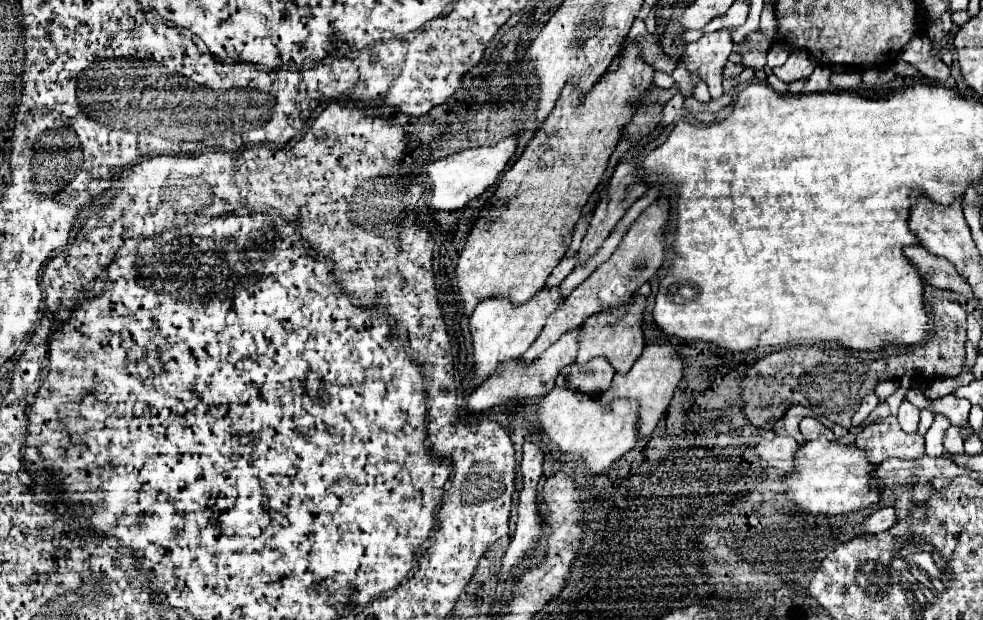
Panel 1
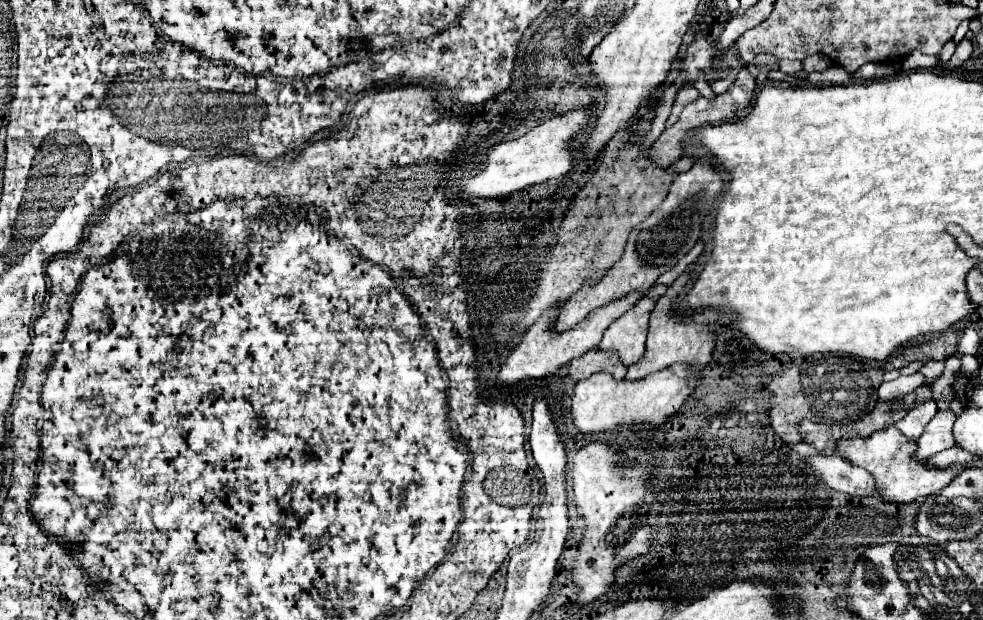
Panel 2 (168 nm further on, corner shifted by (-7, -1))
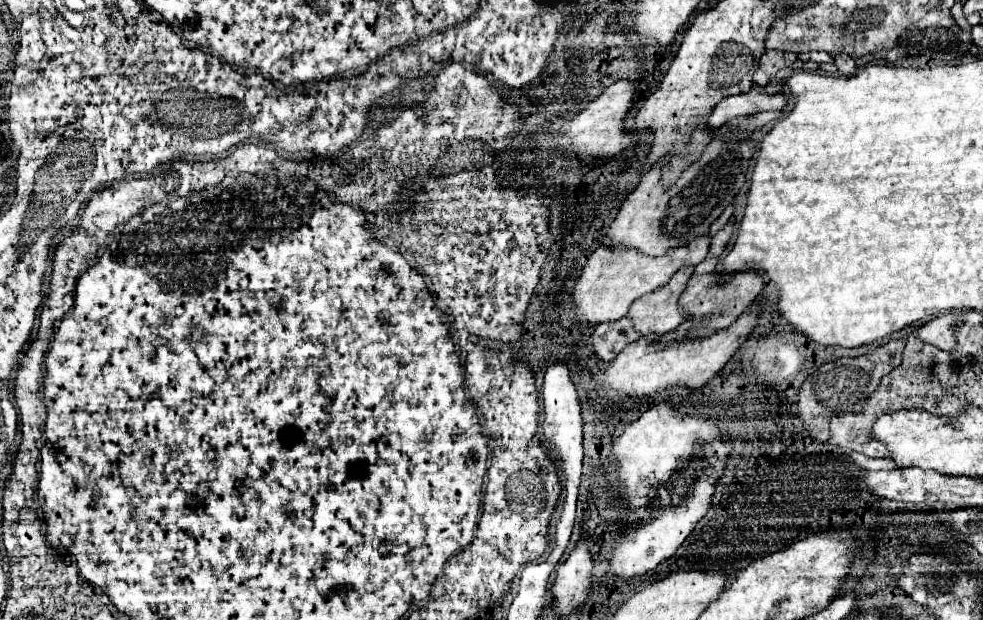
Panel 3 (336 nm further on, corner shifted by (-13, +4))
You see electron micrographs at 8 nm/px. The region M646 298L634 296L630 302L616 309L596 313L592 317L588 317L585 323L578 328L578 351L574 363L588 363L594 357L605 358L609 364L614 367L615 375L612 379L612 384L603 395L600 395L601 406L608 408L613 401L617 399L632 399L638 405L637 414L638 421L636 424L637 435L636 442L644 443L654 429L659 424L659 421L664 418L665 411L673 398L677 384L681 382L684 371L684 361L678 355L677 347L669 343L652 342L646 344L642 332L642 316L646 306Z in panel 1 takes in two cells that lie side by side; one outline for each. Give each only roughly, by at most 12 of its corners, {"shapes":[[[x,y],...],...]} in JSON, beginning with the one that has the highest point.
{"shapes":[[[646,298],[588,317],[574,363],[605,358],[619,374],[646,346]],[[669,343],[646,344],[627,373],[600,395],[638,405],[644,443],[681,382],[684,361]]]}

